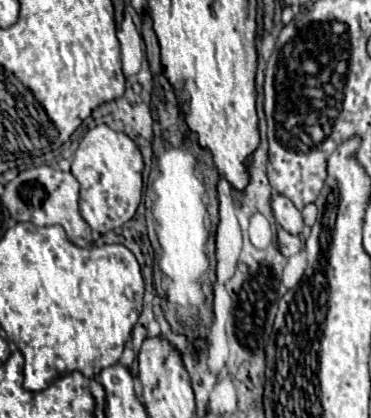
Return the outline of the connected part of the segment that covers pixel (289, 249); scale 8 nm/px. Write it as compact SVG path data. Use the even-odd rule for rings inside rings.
M278 228L278 240L280 240L280 252L290 258L294 254L298 254L302 250L302 238L300 236L292 236L288 232L284 232L282 228Z

